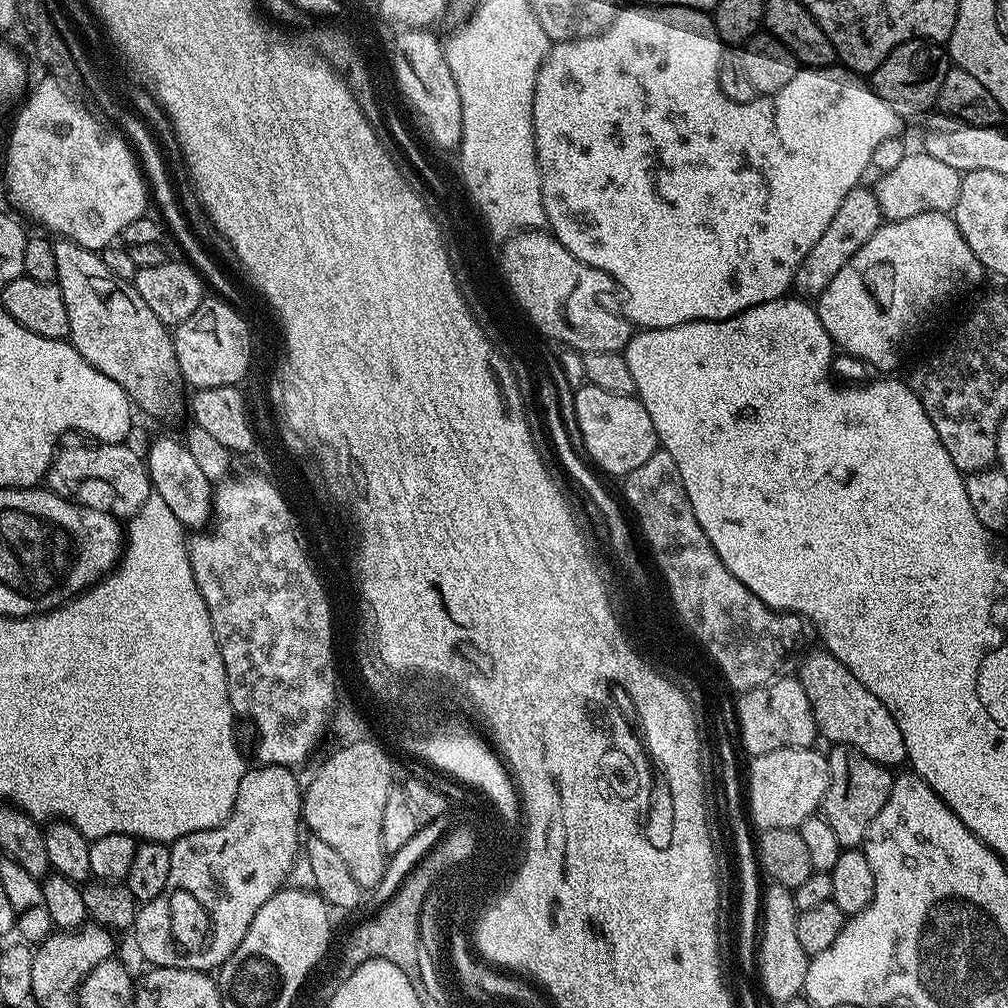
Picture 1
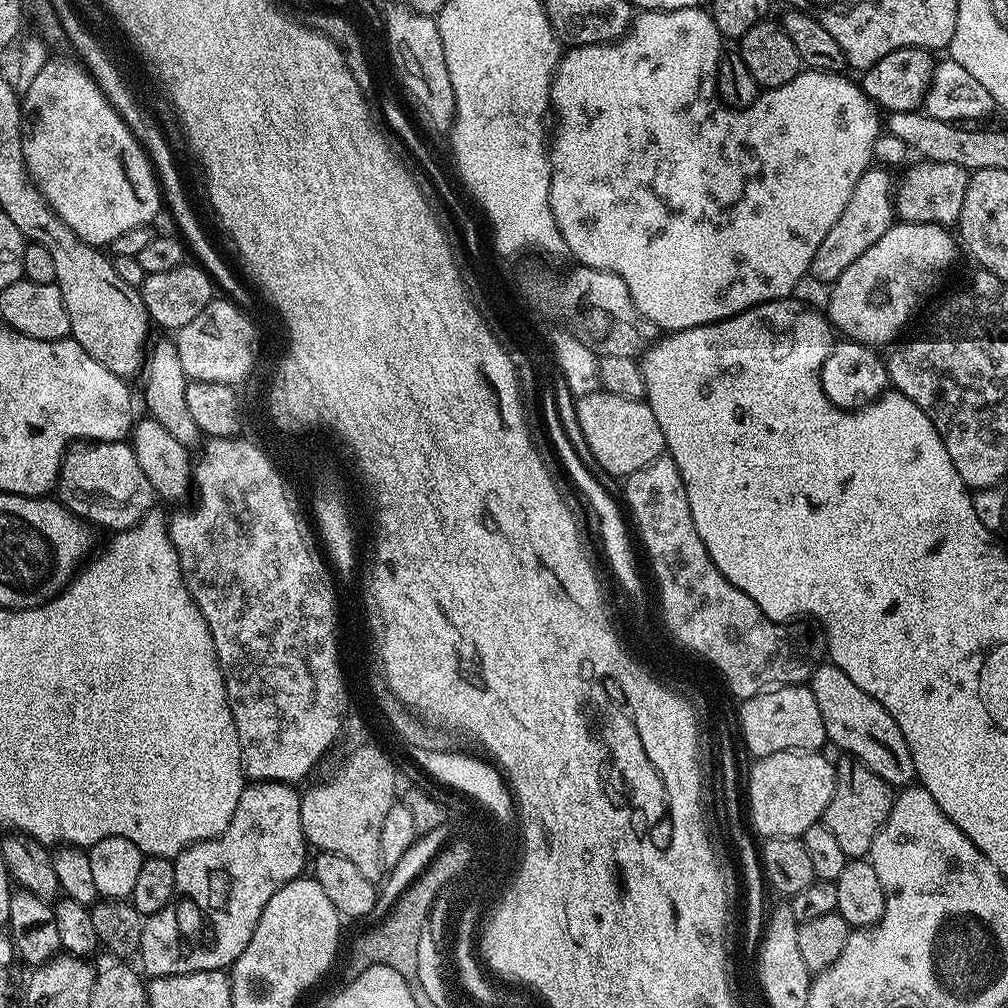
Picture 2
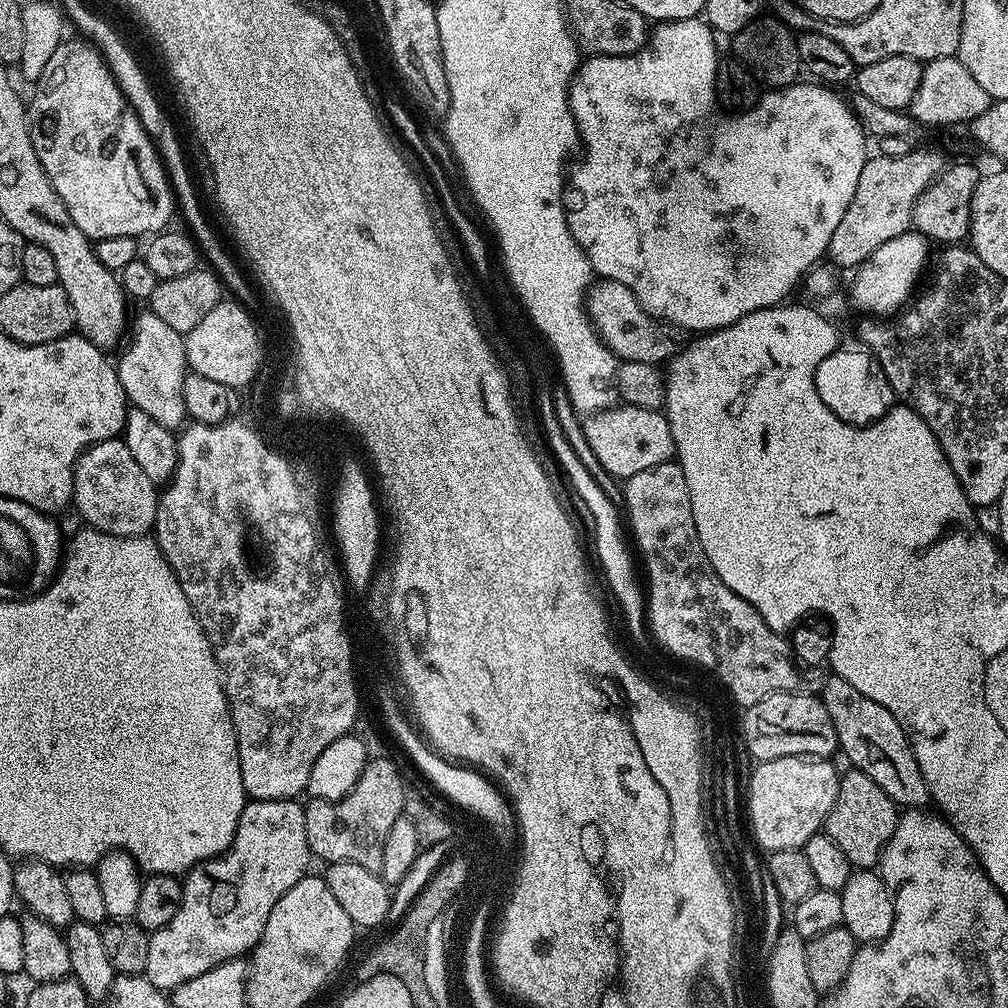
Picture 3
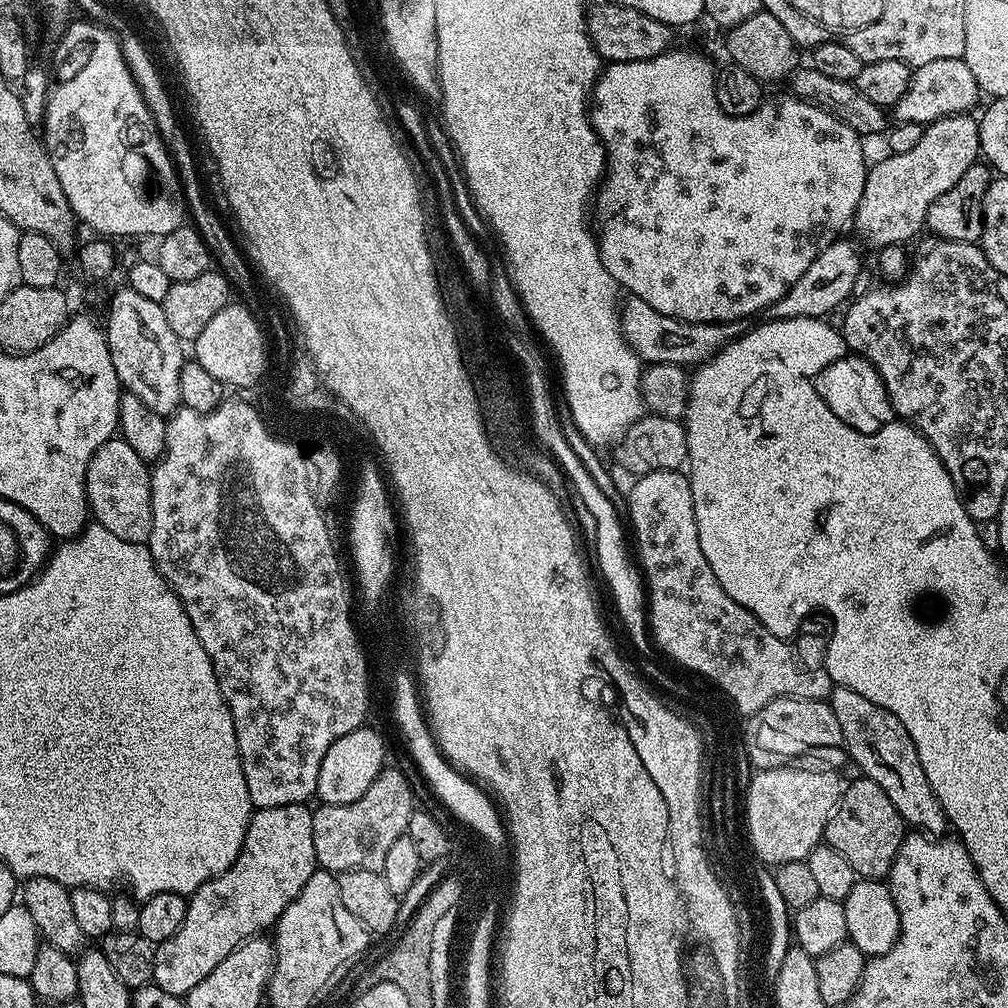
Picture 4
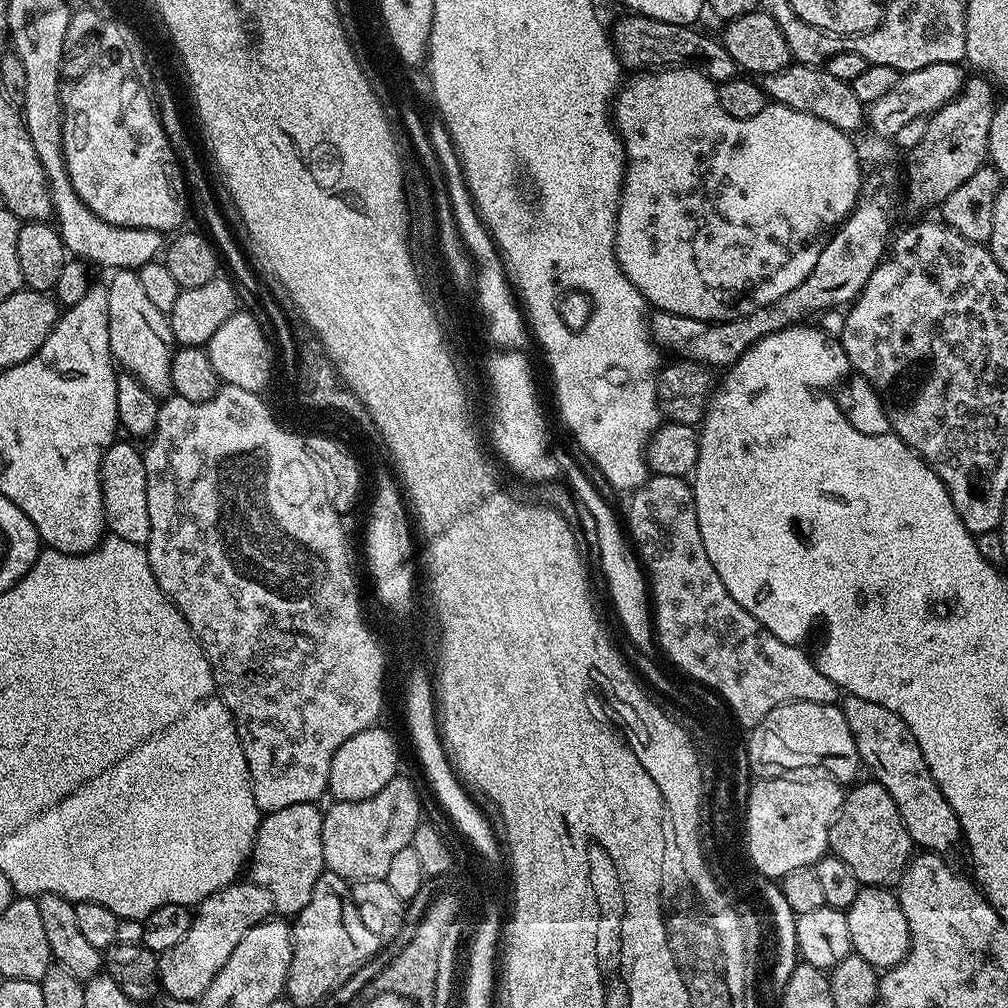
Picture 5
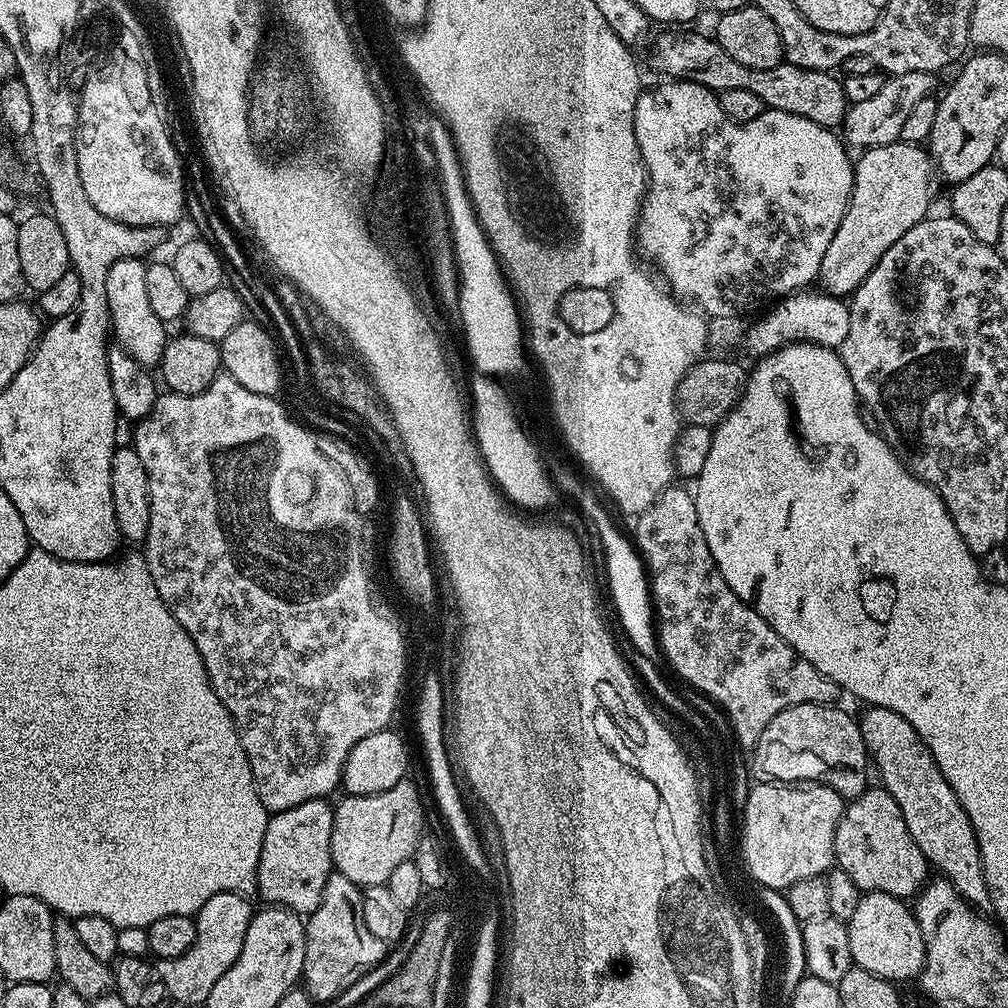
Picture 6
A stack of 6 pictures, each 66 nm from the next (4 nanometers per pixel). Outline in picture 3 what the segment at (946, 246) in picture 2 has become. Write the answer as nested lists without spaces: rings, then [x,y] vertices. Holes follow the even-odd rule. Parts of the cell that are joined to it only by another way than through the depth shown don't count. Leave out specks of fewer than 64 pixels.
[[[915,230],[898,234],[898,238],[890,238],[886,246],[878,246],[878,250],[874,250],[874,254],[870,254],[870,258],[855,269],[853,276],[856,277],[853,278],[852,289],[848,292],[849,302],[858,311],[864,312],[860,314],[871,314],[876,318],[888,318],[901,311],[917,291],[916,283],[919,282],[924,267],[927,264],[929,267],[928,247],[928,237]]]

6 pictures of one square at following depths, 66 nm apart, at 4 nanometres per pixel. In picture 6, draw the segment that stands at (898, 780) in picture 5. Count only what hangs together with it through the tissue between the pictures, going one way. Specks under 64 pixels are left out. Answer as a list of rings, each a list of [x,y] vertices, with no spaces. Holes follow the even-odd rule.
[[[871,706],[865,707],[863,710],[864,713],[859,713],[858,723],[864,745],[868,748],[868,755],[875,771],[876,768],[880,771],[879,783],[891,794],[894,802],[898,802],[898,810],[902,810],[902,818],[906,818],[906,830],[910,830],[910,838],[914,838],[914,842],[918,842],[918,850],[922,850],[929,865],[935,871],[936,868],[940,871],[937,873],[943,879],[948,880],[950,886],[954,886],[954,890],[958,890],[962,899],[977,910],[987,909],[990,901],[982,858],[978,850],[978,838],[974,834],[974,826],[970,826],[970,818],[966,814],[966,810],[962,810],[962,802],[958,802],[958,794],[954,794],[950,782],[946,782],[946,778],[934,762],[930,750],[922,742],[922,738],[918,738],[914,726],[910,726],[910,722],[906,722],[906,718],[902,718],[902,714],[894,714],[894,710]]]

